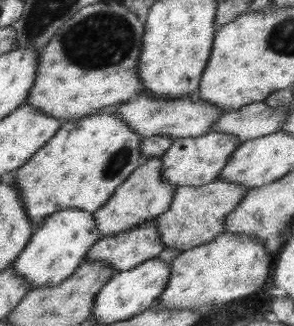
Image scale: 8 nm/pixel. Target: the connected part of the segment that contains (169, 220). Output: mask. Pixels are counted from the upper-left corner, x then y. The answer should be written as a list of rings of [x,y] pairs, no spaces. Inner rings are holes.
[[[220,178],[201,187],[178,187],[168,210],[154,219],[164,248],[177,249],[180,253],[192,247],[208,244],[225,232],[226,215],[238,206],[249,190],[249,187],[229,183]]]

